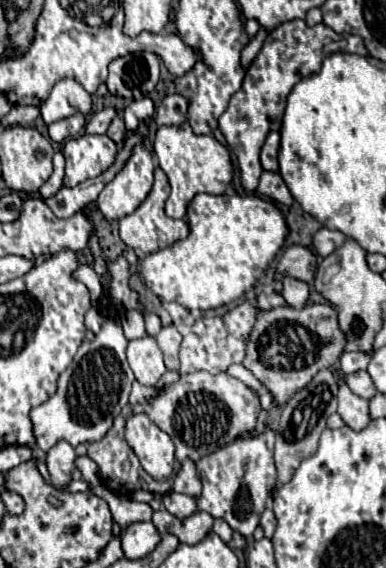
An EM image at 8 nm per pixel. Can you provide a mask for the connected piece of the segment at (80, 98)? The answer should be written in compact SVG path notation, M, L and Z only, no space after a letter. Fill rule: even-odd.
M73 78L59 80L49 98L41 104L41 116L45 124L53 124L61 118L69 118L75 112L89 114L91 112L91 96L89 92Z

